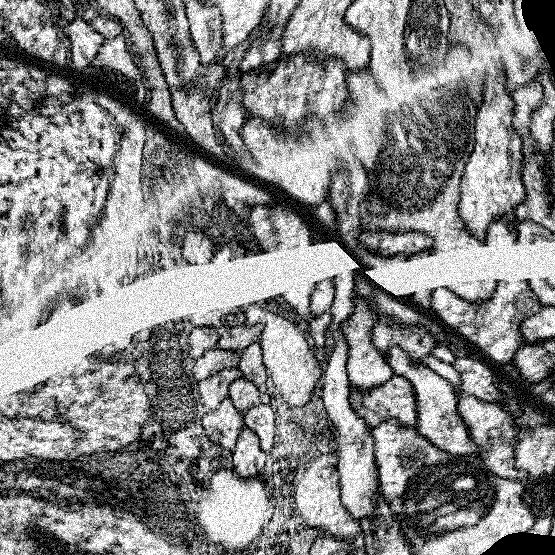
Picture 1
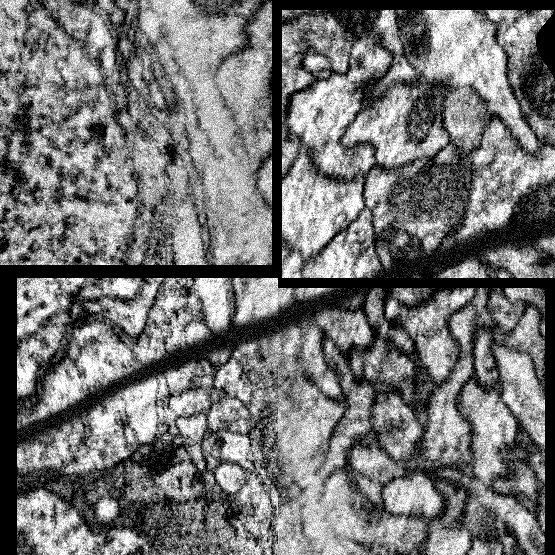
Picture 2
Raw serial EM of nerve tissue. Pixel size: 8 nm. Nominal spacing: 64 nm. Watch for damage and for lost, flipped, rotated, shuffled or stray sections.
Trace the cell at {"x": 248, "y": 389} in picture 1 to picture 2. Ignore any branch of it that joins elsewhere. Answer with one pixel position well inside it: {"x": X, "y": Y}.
{"x": 231, "y": 414}

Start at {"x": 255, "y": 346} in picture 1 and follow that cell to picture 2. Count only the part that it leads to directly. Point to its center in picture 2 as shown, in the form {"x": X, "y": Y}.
{"x": 232, "y": 379}

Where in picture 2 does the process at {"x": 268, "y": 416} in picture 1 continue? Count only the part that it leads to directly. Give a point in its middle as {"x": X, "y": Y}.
{"x": 220, "y": 446}

